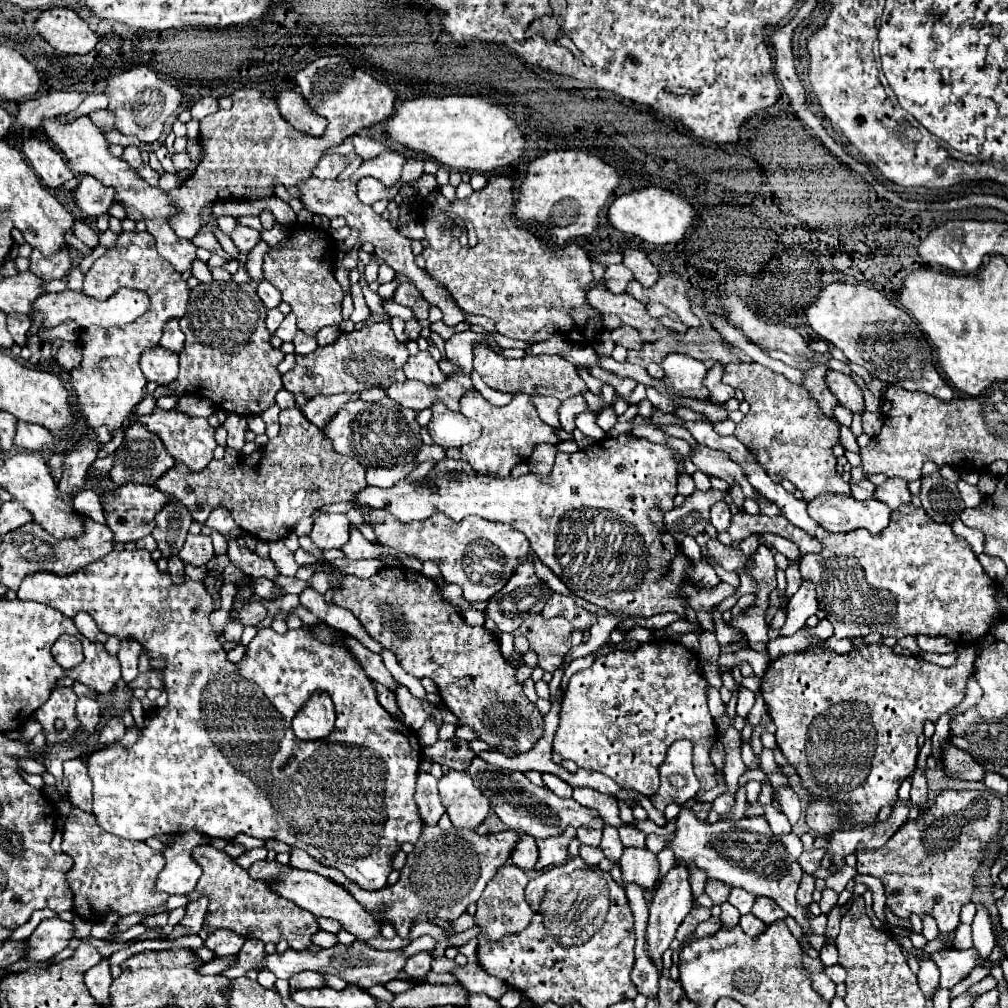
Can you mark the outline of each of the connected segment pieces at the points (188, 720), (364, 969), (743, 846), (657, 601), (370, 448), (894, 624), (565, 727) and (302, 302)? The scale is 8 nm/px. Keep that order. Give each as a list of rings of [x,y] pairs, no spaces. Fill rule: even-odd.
[[[141,549],[111,551],[109,555],[89,563],[89,567],[83,567],[81,571],[75,571],[73,575],[63,575],[61,577],[61,575],[53,575],[49,571],[37,571],[37,573],[27,575],[23,579],[17,595],[23,601],[45,603],[45,605],[61,611],[67,617],[75,617],[79,611],[85,611],[95,619],[95,623],[101,627],[103,633],[115,635],[119,639],[127,639],[127,637],[135,639],[149,653],[149,659],[165,657],[165,661],[167,661],[163,677],[165,677],[165,691],[169,695],[169,703],[161,709],[147,711],[145,725],[143,725],[143,731],[141,731],[141,737],[137,739],[137,743],[131,749],[125,749],[121,743],[111,743],[111,745],[105,745],[105,747],[97,749],[87,759],[89,777],[93,781],[93,815],[97,817],[97,823],[105,831],[109,831],[113,835],[119,835],[123,839],[135,839],[135,841],[145,841],[149,837],[157,837],[157,835],[165,835],[165,833],[167,835],[171,835],[171,833],[177,835],[177,833],[185,833],[185,831],[191,831],[191,829],[195,829],[195,831],[199,831],[207,837],[219,837],[219,839],[225,839],[225,841],[231,841],[233,837],[237,837],[237,833],[245,833],[249,837],[257,837],[257,839],[263,839],[263,841],[275,839],[275,841],[283,841],[291,847],[299,847],[299,849],[307,851],[309,855],[313,855],[313,859],[317,859],[319,863],[323,863],[327,867],[339,869],[341,873],[345,873],[345,877],[349,877],[351,881],[355,881],[359,887],[363,887],[367,891],[383,889],[387,885],[387,875],[391,873],[391,853],[395,857],[395,853],[399,851],[403,841],[417,841],[419,839],[421,829],[423,829],[423,821],[419,817],[419,809],[417,809],[417,803],[415,803],[413,795],[415,795],[417,771],[419,771],[419,761],[421,761],[421,745],[419,745],[417,735],[415,735],[413,729],[405,727],[405,723],[401,719],[391,717],[379,705],[373,681],[365,675],[363,667],[355,661],[353,653],[345,647],[345,643],[341,643],[341,641],[333,641],[333,643],[319,641],[315,637],[311,625],[303,625],[301,629],[289,629],[285,635],[279,635],[273,629],[263,629],[263,631],[259,631],[259,635],[253,637],[251,645],[245,651],[245,657],[237,665],[233,665],[233,663],[227,661],[225,651],[223,651],[221,643],[217,641],[219,635],[215,633],[215,629],[209,621],[213,599],[205,591],[205,585],[197,583],[197,581],[191,581],[189,577],[183,577],[181,585],[173,585],[171,575],[169,573],[159,573],[157,563],[153,563],[149,551],[141,551]],[[315,691],[327,691],[331,695],[336,713],[335,727],[333,727],[333,731],[327,739],[303,741],[293,733],[291,717],[303,707],[303,703]]]
[[[353,941],[351,945],[335,945],[329,949],[321,949],[319,953],[311,953],[311,951],[293,951],[287,949],[285,953],[273,953],[267,955],[257,967],[255,971],[263,971],[269,969],[271,973],[275,973],[277,979],[291,979],[295,973],[299,971],[317,971],[317,973],[331,973],[337,977],[343,977],[347,983],[357,985],[361,989],[369,989],[371,985],[385,985],[387,981],[397,979],[399,971],[405,967],[409,955],[405,955],[403,951],[377,951],[373,947],[369,947],[365,941]]]
[[[683,807],[677,819],[675,839],[669,843],[669,849],[673,849],[675,857],[683,859],[683,863],[693,861],[697,867],[705,869],[713,879],[719,879],[731,887],[743,887],[757,897],[763,895],[773,899],[805,929],[805,933],[815,931],[817,935],[823,935],[827,915],[813,917],[803,907],[799,907],[795,899],[799,881],[803,877],[799,867],[803,845],[795,833],[775,837],[763,817],[743,817],[739,821],[717,821],[715,825],[709,825],[699,821],[689,807]]]
[[[625,433],[617,437],[605,437],[575,453],[557,453],[549,483],[541,483],[533,473],[517,479],[499,479],[479,471],[473,471],[471,475],[465,471],[437,471],[423,479],[405,479],[391,489],[365,487],[365,491],[355,495],[355,507],[383,509],[401,523],[425,521],[435,511],[445,513],[453,521],[477,515],[489,521],[509,523],[529,539],[533,555],[543,561],[577,597],[613,613],[653,617],[657,613],[673,611],[679,615],[680,620],[686,620],[685,599],[679,595],[679,585],[689,581],[685,575],[689,559],[667,531],[659,533],[657,527],[649,521],[651,507],[659,505],[663,513],[673,507],[673,497],[677,495],[677,481],[681,473],[681,465],[677,461],[679,459],[669,447],[655,445],[643,437],[635,437],[633,433]]]
[[[383,397],[375,403],[353,401],[341,407],[333,419],[329,419],[327,427],[323,429],[325,437],[333,443],[333,449],[341,455],[349,455],[357,459],[365,467],[387,467],[387,465],[401,465],[411,463],[423,445],[419,435],[419,423],[415,421],[415,411],[395,405],[389,397]]]
[[[653,409],[653,413],[651,413],[651,423],[653,425],[681,425],[687,431],[691,431],[691,435],[695,437],[697,443],[729,453],[731,459],[735,459],[745,469],[749,483],[767,501],[775,503],[783,511],[783,517],[787,517],[795,527],[807,531],[809,535],[821,537],[821,543],[823,543],[821,553],[805,555],[799,563],[799,571],[805,581],[811,581],[815,585],[819,607],[827,613],[827,619],[835,627],[837,639],[863,637],[869,633],[879,633],[883,637],[889,635],[895,639],[901,639],[905,635],[931,635],[931,637],[943,635],[943,637],[953,639],[953,643],[957,643],[957,645],[969,645],[969,643],[977,643],[981,637],[985,637],[985,633],[1001,617],[1001,609],[997,607],[997,601],[995,601],[995,594],[999,587],[997,581],[991,579],[983,571],[977,555],[971,551],[971,547],[963,539],[959,539],[951,531],[951,525],[935,523],[933,519],[929,519],[925,515],[923,507],[915,507],[913,503],[901,505],[899,509],[895,509],[891,513],[891,523],[881,535],[871,535],[869,531],[863,531],[863,529],[849,531],[849,533],[829,533],[809,517],[807,503],[797,499],[793,493],[785,491],[781,485],[773,483],[769,479],[769,475],[763,471],[763,467],[755,461],[755,457],[749,451],[745,451],[745,445],[741,445],[733,435],[721,437],[713,431],[711,423],[681,421],[679,417],[675,417],[675,413],[663,413],[657,409]]]
[[[649,641],[637,651],[615,649],[603,657],[597,657],[589,669],[577,671],[563,695],[563,707],[559,717],[559,729],[555,733],[553,749],[563,759],[575,761],[579,767],[599,771],[611,777],[617,785],[633,789],[645,797],[653,797],[659,789],[659,765],[665,759],[669,745],[677,739],[689,739],[693,743],[693,770],[701,781],[701,789],[709,791],[715,783],[715,767],[709,757],[709,749],[717,741],[717,729],[707,707],[707,681],[701,677],[699,655],[685,649],[679,641]]]
[[[295,225],[289,229],[285,241],[271,247],[269,253],[265,253],[263,273],[265,279],[281,291],[281,297],[285,303],[291,305],[291,311],[297,317],[297,327],[313,337],[319,329],[333,325],[341,325],[341,303],[343,303],[343,291],[339,283],[333,277],[333,257],[337,253],[337,243],[323,227],[309,225]]]

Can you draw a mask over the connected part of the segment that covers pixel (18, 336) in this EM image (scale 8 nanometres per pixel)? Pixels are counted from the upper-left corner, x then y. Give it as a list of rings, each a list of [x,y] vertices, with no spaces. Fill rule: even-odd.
[[[17,313],[7,315],[7,329],[9,329],[15,345],[25,347],[27,335],[29,335],[29,327],[31,327],[31,321],[29,321],[29,317],[25,313],[21,313],[21,315],[17,315]]]

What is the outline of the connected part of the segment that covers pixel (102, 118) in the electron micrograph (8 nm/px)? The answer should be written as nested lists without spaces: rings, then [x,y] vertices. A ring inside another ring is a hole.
[[[105,109],[105,111],[95,111],[95,113],[91,113],[91,121],[99,127],[99,129],[103,129],[103,127],[113,127],[113,115]]]

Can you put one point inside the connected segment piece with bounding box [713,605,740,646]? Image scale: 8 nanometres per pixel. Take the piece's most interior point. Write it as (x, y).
(726, 635)

